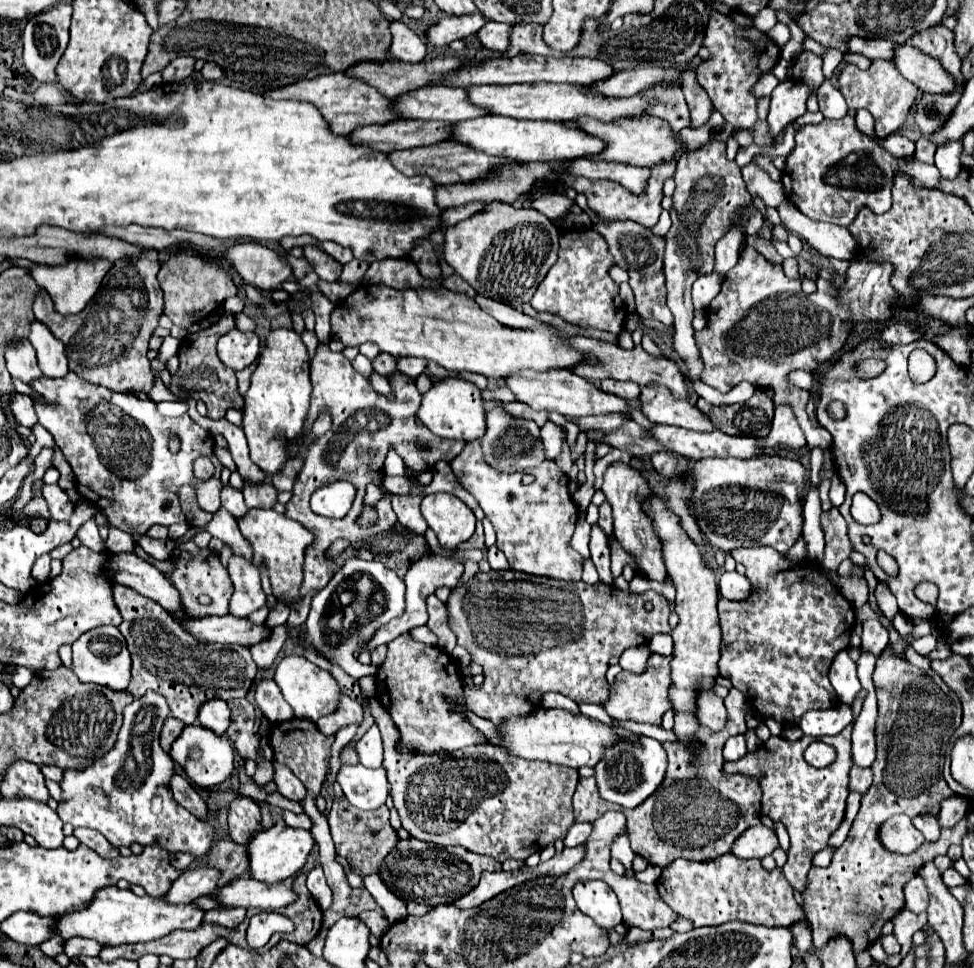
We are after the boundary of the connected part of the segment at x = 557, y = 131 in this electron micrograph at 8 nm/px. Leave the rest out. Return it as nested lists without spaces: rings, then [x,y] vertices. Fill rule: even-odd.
[[[485,115],[469,121],[457,123],[453,127],[453,139],[469,143],[475,151],[483,151],[487,155],[501,155],[515,161],[567,161],[567,159],[591,159],[605,151],[605,143],[581,131],[579,127],[569,127],[565,123],[555,121],[519,121],[513,117],[501,115]]]

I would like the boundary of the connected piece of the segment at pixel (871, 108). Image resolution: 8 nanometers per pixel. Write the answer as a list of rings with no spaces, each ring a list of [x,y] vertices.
[[[873,61],[869,69],[861,71],[855,65],[845,65],[843,73],[839,75],[841,93],[849,105],[849,109],[867,109],[875,119],[875,133],[877,137],[885,139],[891,133],[897,133],[909,115],[909,109],[915,103],[915,95],[919,95],[919,89],[909,83],[895,67],[893,61]]]

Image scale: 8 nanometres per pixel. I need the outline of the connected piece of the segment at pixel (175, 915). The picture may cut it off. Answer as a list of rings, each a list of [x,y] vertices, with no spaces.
[[[105,887],[99,889],[91,905],[83,911],[75,911],[63,917],[57,917],[55,933],[63,935],[63,939],[71,937],[89,937],[105,945],[123,945],[123,943],[147,943],[153,939],[161,939],[175,929],[197,929],[203,921],[205,911],[201,911],[195,903],[165,903],[163,897],[137,897],[129,889]]]

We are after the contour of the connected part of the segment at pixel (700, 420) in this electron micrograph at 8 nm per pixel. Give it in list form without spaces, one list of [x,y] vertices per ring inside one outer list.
[[[665,387],[641,389],[641,411],[661,425],[675,425],[693,431],[713,431],[715,425],[689,401],[677,401]]]

